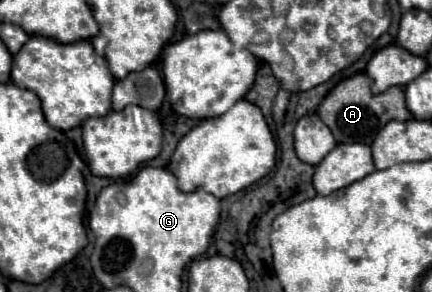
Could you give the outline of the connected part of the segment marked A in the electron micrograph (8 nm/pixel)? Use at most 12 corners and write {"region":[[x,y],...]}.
{"region":[[365,73],[341,81],[317,115],[337,143],[371,145],[411,117],[401,87],[373,95]]}

